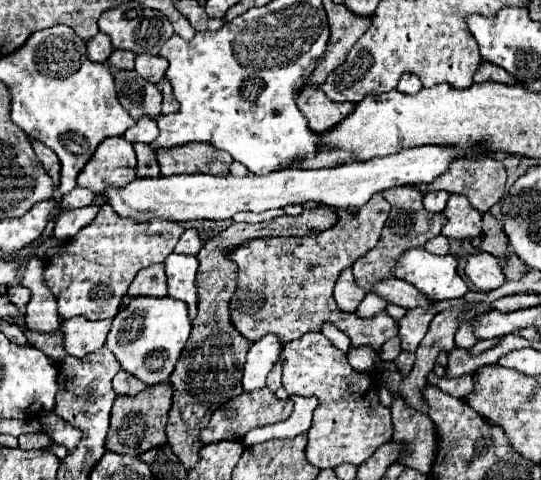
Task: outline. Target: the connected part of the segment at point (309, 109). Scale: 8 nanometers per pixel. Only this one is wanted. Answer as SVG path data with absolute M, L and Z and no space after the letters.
M310 86L298 94L298 110L306 116L314 132L326 134L354 110L354 104L348 104L348 102L336 104L328 100L328 96L324 96L320 88Z

